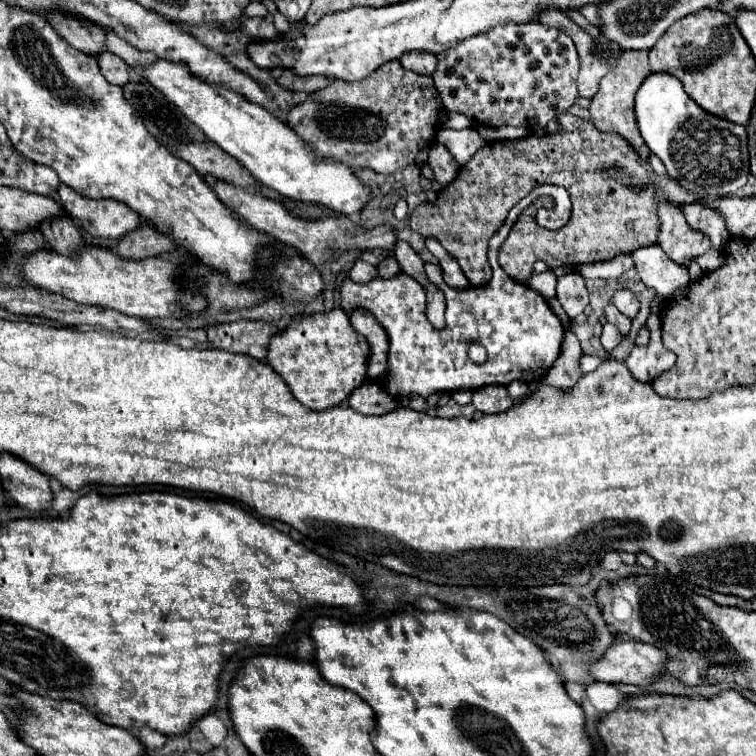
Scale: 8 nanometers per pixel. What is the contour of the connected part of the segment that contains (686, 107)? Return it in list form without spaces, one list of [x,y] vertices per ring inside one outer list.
[[[651,73],[635,95],[635,119],[645,145],[655,153],[667,167],[667,175],[675,179],[683,189],[697,197],[717,199],[735,193],[747,183],[749,177],[749,153],[747,153],[747,131],[743,125],[731,123],[717,115],[701,109],[683,89],[683,83],[669,73]]]

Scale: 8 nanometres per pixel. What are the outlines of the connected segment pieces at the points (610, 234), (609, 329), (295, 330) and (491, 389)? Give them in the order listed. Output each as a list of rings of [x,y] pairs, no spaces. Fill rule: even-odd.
[[[563,113],[557,117],[561,123],[561,133],[545,135],[545,137],[523,137],[515,141],[493,141],[481,147],[467,165],[463,165],[447,187],[437,193],[437,201],[421,203],[409,217],[411,229],[423,237],[435,237],[443,249],[455,257],[469,279],[471,285],[485,285],[491,279],[491,267],[487,261],[487,245],[493,233],[505,221],[509,209],[521,201],[521,195],[527,195],[539,183],[551,183],[569,191],[573,201],[573,213],[565,227],[559,231],[547,229],[511,229],[511,235],[505,239],[505,247],[501,249],[499,265],[501,269],[515,281],[527,283],[533,273],[535,261],[545,261],[549,269],[563,265],[579,265],[579,263],[597,263],[605,259],[613,259],[619,253],[633,253],[643,245],[653,245],[657,241],[657,217],[655,217],[655,171],[649,163],[645,163],[623,137],[615,137],[611,133],[599,133],[591,121],[583,121],[571,113]],[[633,223],[635,231],[631,233],[627,225]]]
[[[605,323],[605,325],[603,325],[603,347],[605,347],[607,351],[615,349],[622,339],[623,336],[615,325],[611,325],[611,323]]]
[[[341,309],[293,317],[283,331],[269,339],[267,351],[267,365],[287,383],[301,405],[315,411],[341,405],[363,383],[367,373],[367,341],[351,327]]]
[[[485,385],[483,389],[473,391],[473,405],[477,411],[489,415],[489,413],[501,413],[507,407],[513,407],[517,401],[509,399],[505,387],[499,385]]]

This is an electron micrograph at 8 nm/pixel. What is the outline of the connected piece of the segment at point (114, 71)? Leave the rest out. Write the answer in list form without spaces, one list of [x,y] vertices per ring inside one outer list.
[[[103,51],[103,53],[97,53],[95,59],[97,59],[97,65],[99,65],[103,77],[109,83],[113,83],[113,85],[125,85],[129,81],[129,65],[121,57]]]

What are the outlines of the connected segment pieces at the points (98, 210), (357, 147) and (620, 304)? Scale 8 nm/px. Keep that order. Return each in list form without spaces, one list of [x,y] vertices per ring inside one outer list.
[[[59,185],[57,193],[63,209],[93,237],[119,239],[141,225],[139,215],[117,199],[89,199],[67,185]]]
[[[395,59],[381,65],[363,81],[333,79],[331,85],[307,95],[303,103],[295,105],[287,115],[287,125],[313,149],[319,159],[331,157],[333,161],[343,163],[351,169],[369,167],[377,173],[387,175],[407,167],[417,159],[419,149],[427,147],[427,143],[431,141],[441,111],[443,105],[439,101],[439,95],[435,93],[435,87],[431,85],[431,77],[407,71],[401,61]]]
[[[619,289],[615,295],[613,295],[613,305],[627,317],[635,317],[637,311],[639,311],[639,301],[637,297],[633,295],[633,291],[629,289]]]

